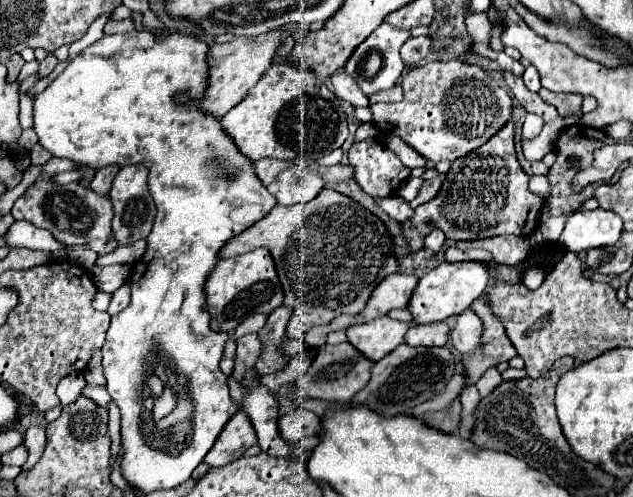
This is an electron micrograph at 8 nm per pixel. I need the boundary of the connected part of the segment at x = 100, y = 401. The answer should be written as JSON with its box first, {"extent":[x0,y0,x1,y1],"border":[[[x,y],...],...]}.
{"extent":[81,385,111,405],"border":[[[85,385],[81,395],[93,399],[97,405],[109,405],[109,401],[111,401],[111,397],[103,385]]]}

